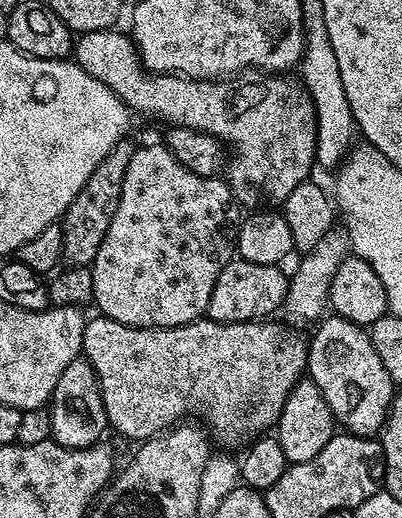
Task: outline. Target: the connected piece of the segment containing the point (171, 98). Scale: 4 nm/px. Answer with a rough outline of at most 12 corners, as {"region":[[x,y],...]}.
{"region":[[116,28],[75,60],[134,114],[233,148],[246,210],[281,207],[314,168],[308,96],[285,75],[151,73]]}

